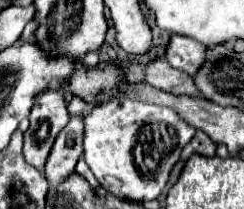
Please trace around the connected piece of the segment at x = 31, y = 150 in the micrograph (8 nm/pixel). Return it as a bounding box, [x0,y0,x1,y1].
[23,90,69,174]

